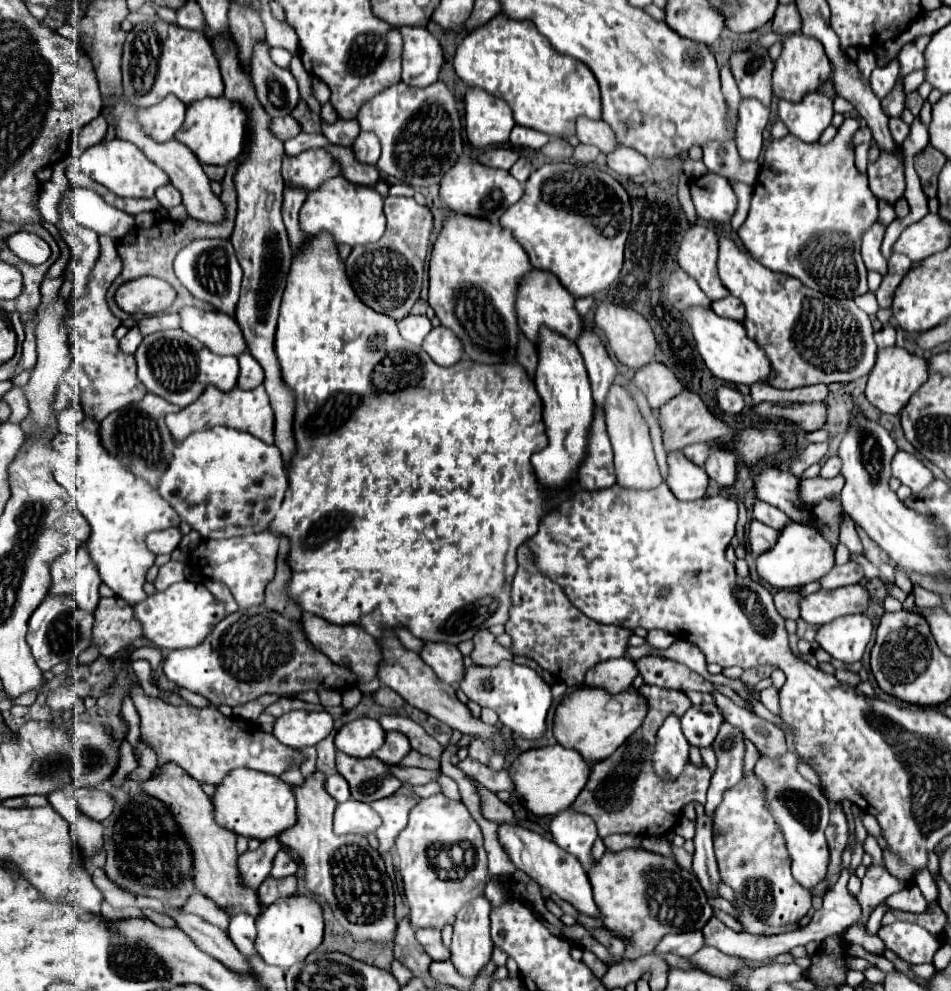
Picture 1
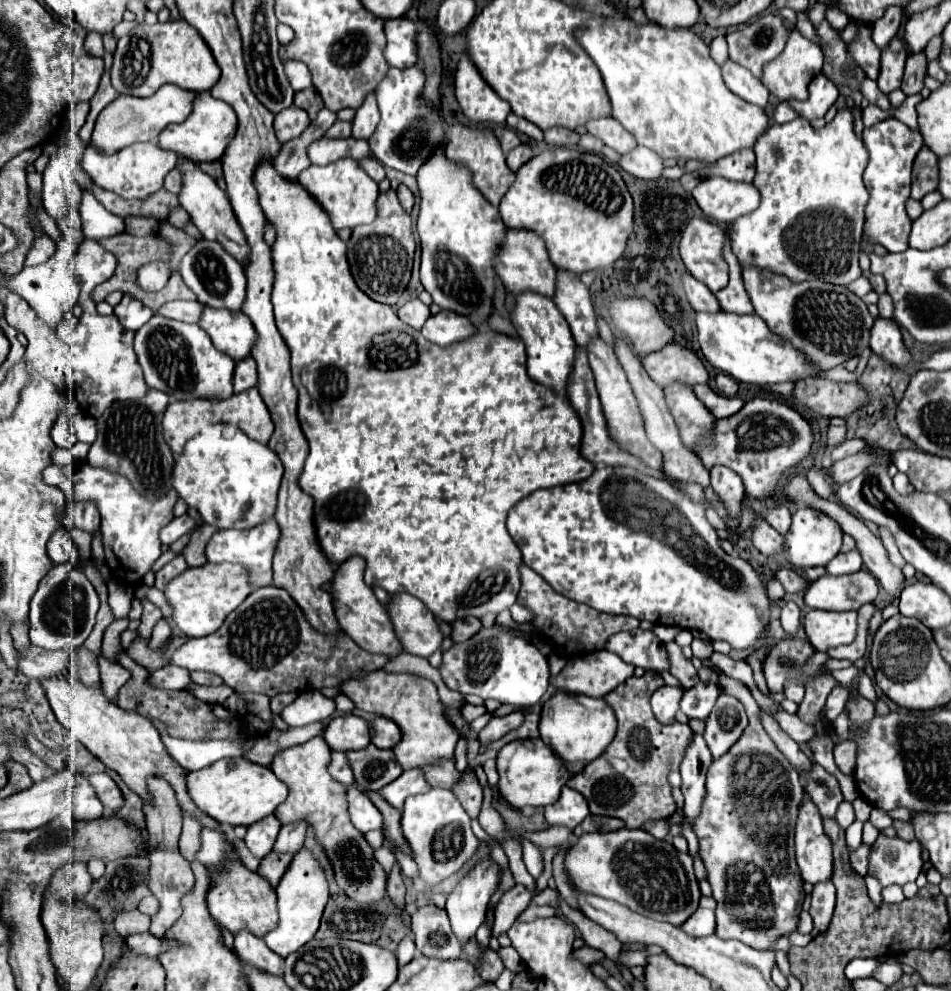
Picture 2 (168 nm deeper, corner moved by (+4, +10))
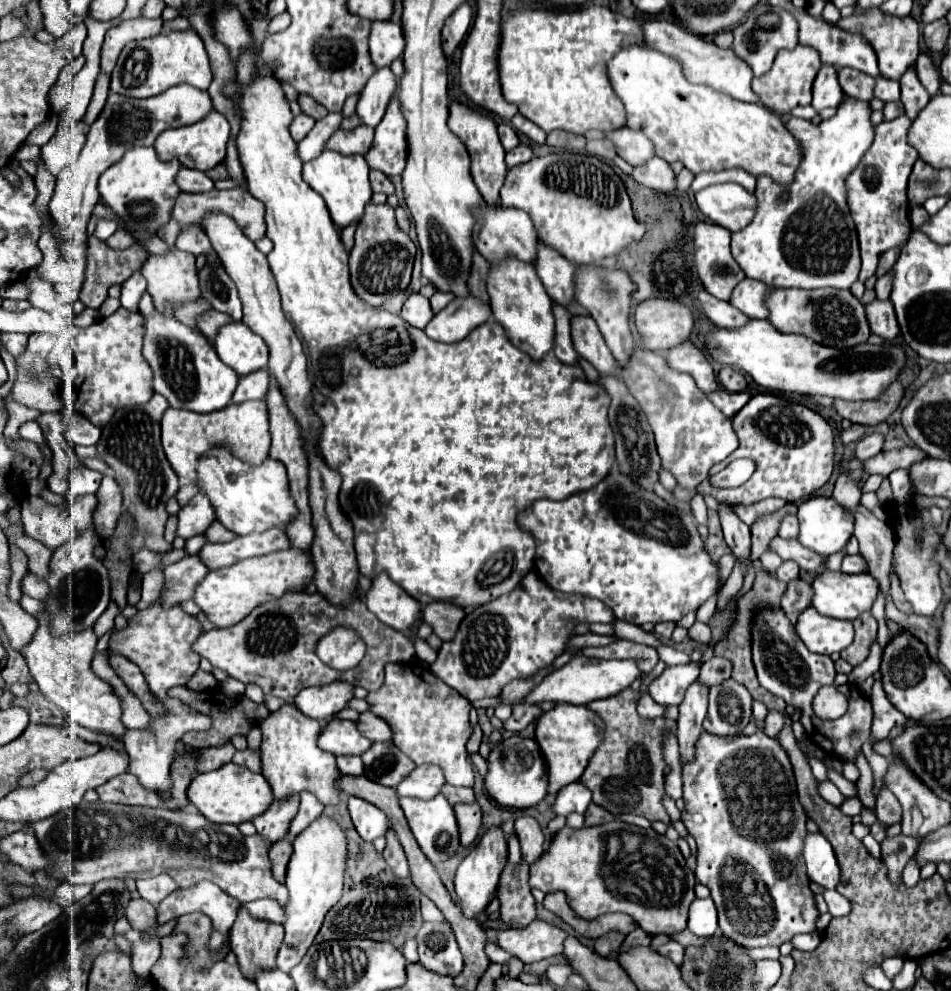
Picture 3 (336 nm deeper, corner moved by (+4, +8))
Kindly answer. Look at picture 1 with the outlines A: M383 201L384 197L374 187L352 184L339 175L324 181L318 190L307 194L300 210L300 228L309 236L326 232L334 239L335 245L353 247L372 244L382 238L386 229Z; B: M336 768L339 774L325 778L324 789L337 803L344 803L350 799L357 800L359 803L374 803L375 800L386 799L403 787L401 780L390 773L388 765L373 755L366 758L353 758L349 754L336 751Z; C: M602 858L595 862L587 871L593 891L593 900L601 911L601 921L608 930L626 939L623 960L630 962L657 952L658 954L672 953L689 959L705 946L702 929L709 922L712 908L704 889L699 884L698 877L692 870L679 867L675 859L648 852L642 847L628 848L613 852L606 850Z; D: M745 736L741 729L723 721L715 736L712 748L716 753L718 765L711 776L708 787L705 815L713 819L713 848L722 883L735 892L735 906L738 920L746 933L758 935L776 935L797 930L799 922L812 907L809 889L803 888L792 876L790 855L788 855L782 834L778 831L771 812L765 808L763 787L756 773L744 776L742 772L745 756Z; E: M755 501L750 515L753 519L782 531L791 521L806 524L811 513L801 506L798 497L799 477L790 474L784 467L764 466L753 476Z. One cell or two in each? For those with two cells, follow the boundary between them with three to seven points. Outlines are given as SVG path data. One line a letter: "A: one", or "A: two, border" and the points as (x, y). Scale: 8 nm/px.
A: one
B: two, border (338, 774), (348, 785), (351, 798)
C: two, border (700, 931), (696, 929), (667, 933), (656, 944), (654, 949)
D: two, border (743, 775), (738, 783), (730, 787), (722, 795), (722, 799), (715, 809), (713, 819)
E: two, border (755, 499), (761, 499), (781, 509), (791, 520)

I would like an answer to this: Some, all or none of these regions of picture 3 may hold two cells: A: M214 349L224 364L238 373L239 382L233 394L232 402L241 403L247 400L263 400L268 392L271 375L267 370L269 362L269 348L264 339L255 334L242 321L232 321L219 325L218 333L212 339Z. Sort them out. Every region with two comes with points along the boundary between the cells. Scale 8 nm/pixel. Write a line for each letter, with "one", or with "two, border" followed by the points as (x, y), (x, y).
A: two, border (266, 369), (261, 367), (239, 377)

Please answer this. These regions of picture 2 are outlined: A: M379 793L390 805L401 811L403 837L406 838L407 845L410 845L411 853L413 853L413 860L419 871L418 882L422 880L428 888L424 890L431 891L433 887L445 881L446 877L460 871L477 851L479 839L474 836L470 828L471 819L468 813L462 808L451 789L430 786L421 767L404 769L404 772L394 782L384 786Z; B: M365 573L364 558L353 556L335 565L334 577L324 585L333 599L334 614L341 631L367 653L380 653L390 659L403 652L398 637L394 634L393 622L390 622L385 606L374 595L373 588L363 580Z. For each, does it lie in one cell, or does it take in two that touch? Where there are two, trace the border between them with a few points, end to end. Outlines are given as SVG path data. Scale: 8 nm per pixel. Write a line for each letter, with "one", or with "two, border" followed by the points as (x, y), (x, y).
A: two, border (433, 787), (423, 793), (410, 795), (404, 801), (402, 810)
B: one

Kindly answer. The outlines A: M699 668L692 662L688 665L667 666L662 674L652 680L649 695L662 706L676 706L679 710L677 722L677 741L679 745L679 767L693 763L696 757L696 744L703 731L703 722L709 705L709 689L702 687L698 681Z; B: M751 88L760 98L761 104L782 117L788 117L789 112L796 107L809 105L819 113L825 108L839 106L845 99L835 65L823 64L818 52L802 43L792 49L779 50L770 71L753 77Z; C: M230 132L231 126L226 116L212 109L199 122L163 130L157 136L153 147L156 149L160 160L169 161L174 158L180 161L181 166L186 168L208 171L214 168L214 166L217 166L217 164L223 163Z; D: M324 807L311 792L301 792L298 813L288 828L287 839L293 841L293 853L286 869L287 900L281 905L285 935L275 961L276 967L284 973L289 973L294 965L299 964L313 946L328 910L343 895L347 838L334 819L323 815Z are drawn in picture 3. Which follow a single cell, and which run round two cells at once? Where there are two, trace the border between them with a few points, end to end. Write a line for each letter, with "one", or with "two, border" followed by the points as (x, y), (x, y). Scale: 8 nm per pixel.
A: two, border (696, 682), (685, 691), (681, 703), (677, 707)
B: two, border (823, 64), (816, 72), (812, 82), (811, 104)
C: one
D: two, border (322, 815), (314, 819), (293, 841)

